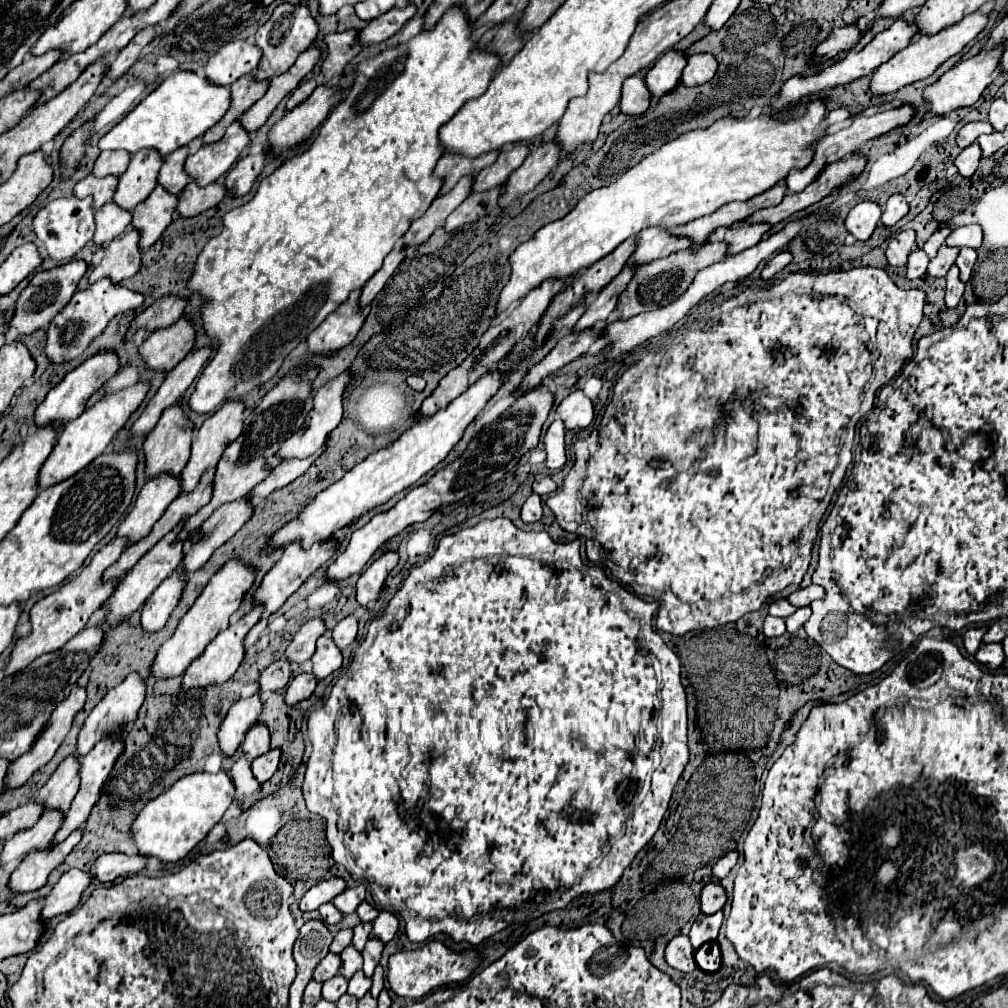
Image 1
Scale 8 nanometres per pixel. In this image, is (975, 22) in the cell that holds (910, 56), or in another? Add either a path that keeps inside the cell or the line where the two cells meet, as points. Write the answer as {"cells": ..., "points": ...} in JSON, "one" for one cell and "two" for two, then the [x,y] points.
{"cells":"one","points":[[943,44]]}

